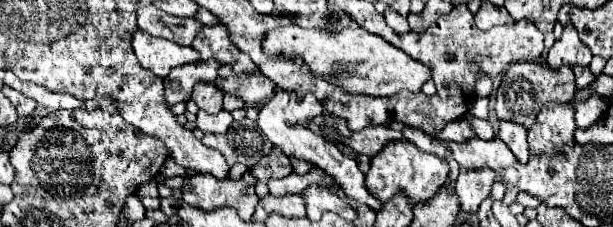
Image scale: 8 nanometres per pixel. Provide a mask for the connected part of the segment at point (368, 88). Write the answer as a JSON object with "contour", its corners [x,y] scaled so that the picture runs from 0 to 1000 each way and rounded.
{"contour":[[[486,110],[454,119],[432,159],[432,238],[439,251],[467,251],[476,269],[493,260],[512,339],[532,348],[574,419],[636,427],[659,392],[685,401],[701,348],[701,304],[591,119],[558,128],[551,145],[532,128],[496,128]]]}

